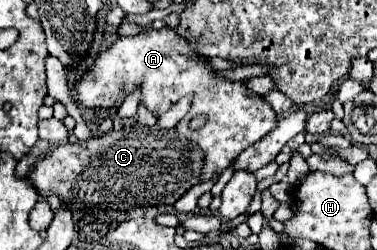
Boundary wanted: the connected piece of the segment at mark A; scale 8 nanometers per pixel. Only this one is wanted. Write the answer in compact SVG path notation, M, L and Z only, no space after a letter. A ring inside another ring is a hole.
M140 25L136 35L120 35L108 51L100 53L94 59L94 65L74 81L74 89L76 101L96 109L120 107L130 93L140 91L140 105L156 117L164 115L184 95L192 95L192 109L176 125L176 133L194 141L202 149L204 163L200 183L206 183L228 169L244 149L266 137L266 133L274 129L278 115L274 115L274 109L266 105L262 97L250 93L244 81L220 77L210 65L210 59L196 53L194 45L198 45L198 41L186 41L176 29L152 29ZM200 113L208 115L206 125L198 131L188 129L188 121Z

